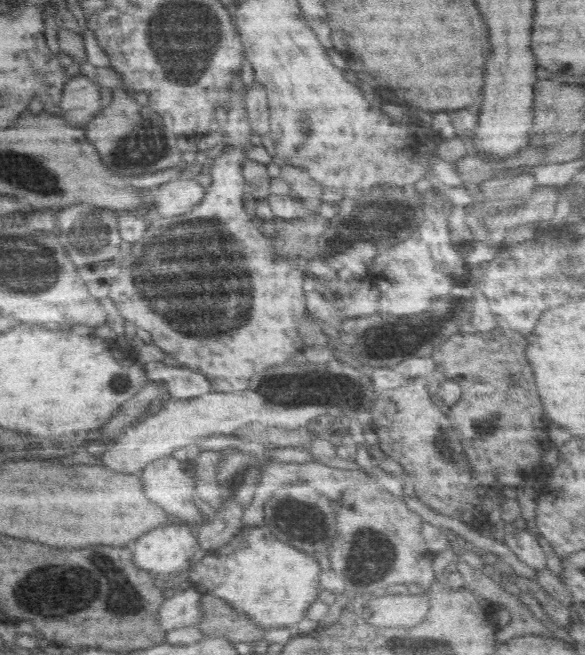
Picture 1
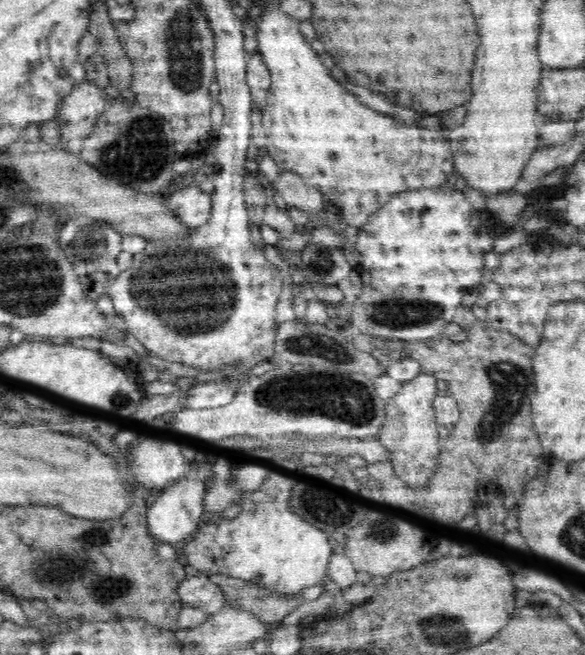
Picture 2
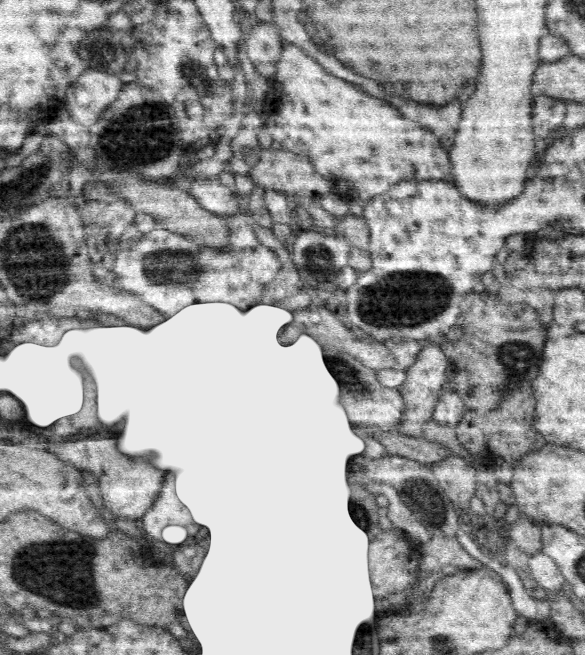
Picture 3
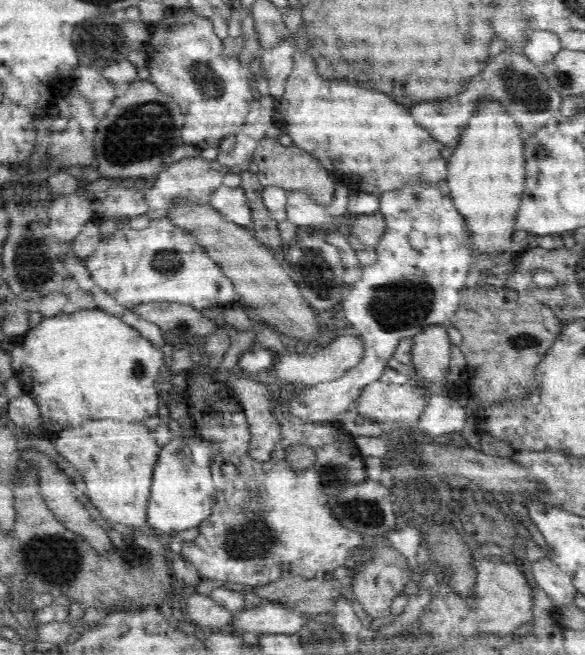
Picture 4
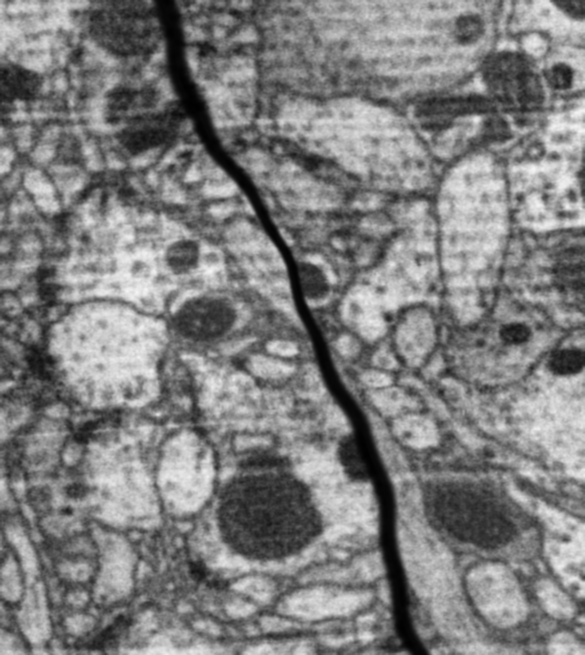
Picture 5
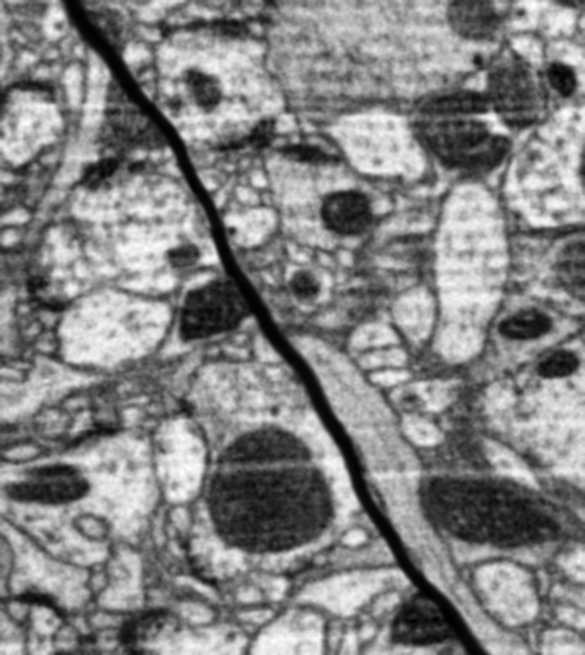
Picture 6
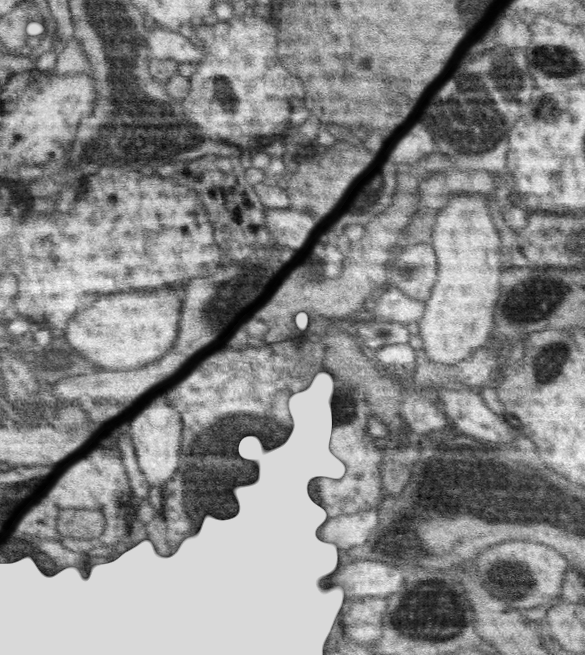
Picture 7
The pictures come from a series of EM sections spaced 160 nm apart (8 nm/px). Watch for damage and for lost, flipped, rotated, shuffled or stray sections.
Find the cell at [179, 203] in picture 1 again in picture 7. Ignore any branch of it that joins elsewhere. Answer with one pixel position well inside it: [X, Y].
[300, 231]

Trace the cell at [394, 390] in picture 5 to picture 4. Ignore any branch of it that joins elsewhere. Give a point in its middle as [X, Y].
[403, 405]

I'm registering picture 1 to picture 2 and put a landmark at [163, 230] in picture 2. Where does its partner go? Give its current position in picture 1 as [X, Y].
[168, 216]

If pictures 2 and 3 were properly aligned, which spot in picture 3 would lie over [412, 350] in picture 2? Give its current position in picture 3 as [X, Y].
[415, 340]

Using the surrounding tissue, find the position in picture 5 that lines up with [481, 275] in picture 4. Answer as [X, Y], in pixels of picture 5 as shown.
[468, 280]

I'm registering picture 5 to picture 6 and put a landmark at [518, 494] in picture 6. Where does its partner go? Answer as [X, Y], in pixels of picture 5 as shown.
[516, 493]

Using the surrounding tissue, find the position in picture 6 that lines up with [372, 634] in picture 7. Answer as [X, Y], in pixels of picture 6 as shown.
[389, 631]

